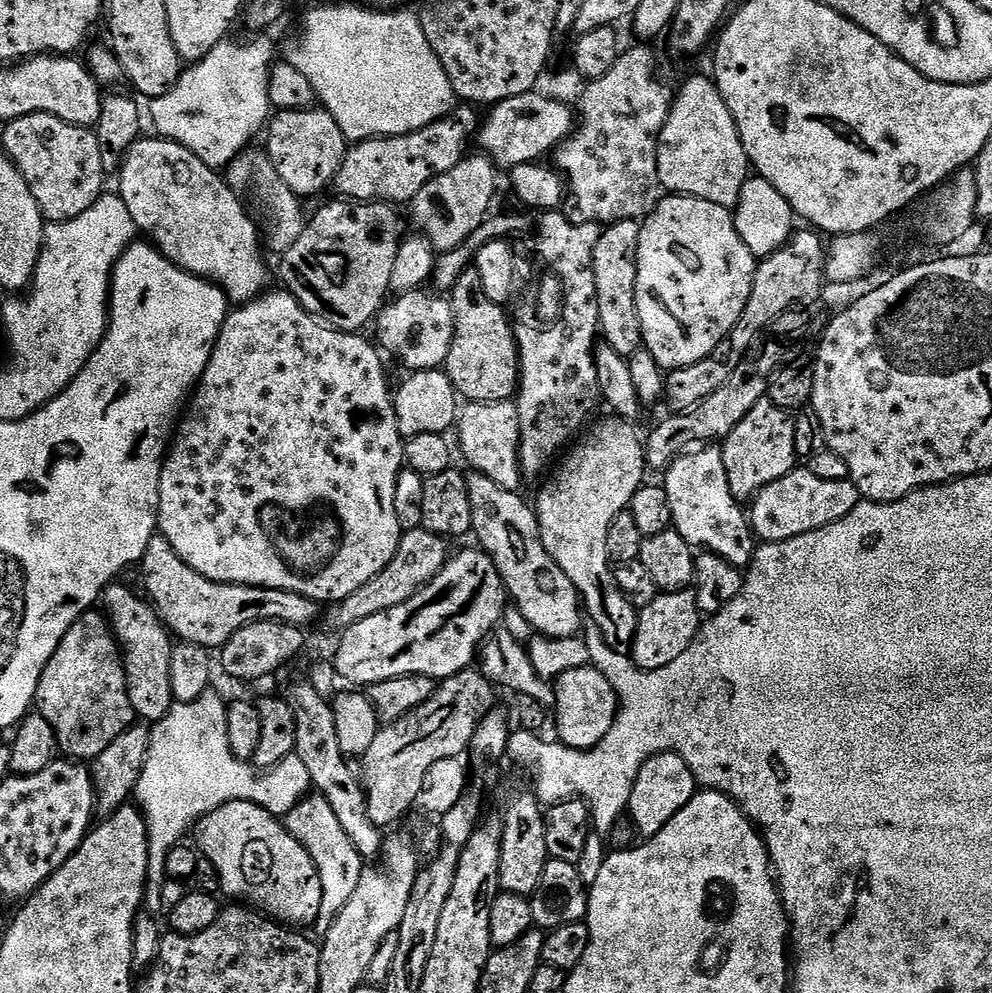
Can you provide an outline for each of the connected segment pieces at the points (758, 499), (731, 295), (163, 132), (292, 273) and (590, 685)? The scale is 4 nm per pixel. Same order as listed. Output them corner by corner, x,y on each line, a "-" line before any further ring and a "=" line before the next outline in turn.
797,466
782,478
778,478
778,482
766,485
751,501
750,527
753,533
764,542
798,538
798,534
810,534
810,530
818,530
822,526
830,526
834,522
846,518
846,514
850,514
854,510
854,506
860,504
861,499
860,491
851,479
830,482
826,478
818,478
818,474
811,472
807,466
=
668,194
641,223
638,238
636,301
642,318
643,347
663,370
694,366
711,356
734,330
746,310
758,258
742,242
733,213
697,196
=
256,34
253,40
245,44
235,44
232,38
223,40
222,43
206,58
195,61
191,66
181,71
176,85
166,94
155,97
152,104
152,124
157,128
159,135
166,140
173,140
190,150
206,166
217,170
224,170
232,161
249,147
248,144
256,135
265,131
273,111
270,102
268,87
270,86
270,70
274,66
272,60
272,40
268,34
=
340,202
344,204
328,204
325,208
320,208
313,214
312,220
307,221
306,227
302,230
302,238
298,238
298,242
294,242
294,246
290,246
290,250
286,250
286,254
279,261
280,276
284,279
283,287
291,292
293,298
299,302
310,315
319,318
329,328
337,328
339,332
359,333
360,328
364,328
373,323
377,313
384,307
390,296
390,274
394,274
394,258
398,258
398,250
402,243
402,235
400,236
400,216
395,207
387,202
=
591,666
578,670
566,670
554,681
556,694
556,724
560,727
559,743
568,748
593,748
610,734
610,726
616,721
618,693
610,686
606,674

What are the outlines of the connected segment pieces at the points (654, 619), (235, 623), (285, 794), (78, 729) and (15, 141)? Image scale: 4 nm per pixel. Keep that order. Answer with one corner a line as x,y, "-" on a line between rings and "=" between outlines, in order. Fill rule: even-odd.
661,591
649,604
639,609
636,617
636,636
632,640
630,655
637,666
645,668
647,672
670,666
686,654
700,630
701,623
702,613
696,605
695,591
=
159,534
153,536
146,546
138,571
144,575
143,591
169,633
183,643
196,644
207,650
223,648
235,632
242,630
242,626
250,626
259,620
280,620
283,624
305,626
319,614
321,608
317,601
286,590
207,580
182,562
174,546
170,546
168,539
=
207,690
193,701
173,703
166,718
155,721
150,728
150,750
134,793
135,799
140,799
139,807
143,811
144,819
148,821
148,863
154,866
154,873
150,872
147,876
142,901
145,911
150,914
165,911
162,893
170,879
170,853
181,843
179,840
191,830
192,824
198,823
203,816
204,819
211,817
212,812
218,810
218,806
235,800
249,800
261,804
271,816
284,818
290,810
300,805
301,800
309,795
312,788
310,773
306,770
302,758
295,754
288,756
278,766
267,769
263,774
258,774
249,761
238,759
234,750
230,750
228,704
214,691
=
89,610
70,626
70,630
66,630
58,650
54,650
38,682
34,701
39,715
44,716
46,722
50,722
50,726
56,732
59,751
76,762
95,761
96,757
102,754
102,750
106,750
106,746
114,742
114,738
118,738
134,724
134,713
130,706
124,669
124,653
116,643
109,621
101,613
100,616
96,610
=
45,112
7,121
3,128
3,151
16,163
22,178
26,178
45,221
61,224
64,220
78,218
90,210
105,191
106,153
92,128
79,128

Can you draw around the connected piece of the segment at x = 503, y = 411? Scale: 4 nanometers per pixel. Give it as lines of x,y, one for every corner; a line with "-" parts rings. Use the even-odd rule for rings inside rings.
499,400
498,402
468,402
463,405
462,411
458,416
458,429
460,428
460,448
458,444
458,452
468,459
468,464
475,470
479,475
490,478
494,482
498,482
498,486
502,486
506,490
511,492
517,491
521,486
520,480
522,481
522,473
520,470
520,419
518,418
518,410
516,409
515,403
512,400

